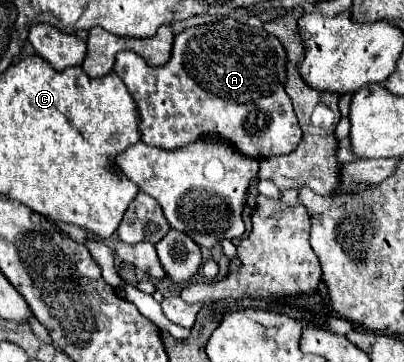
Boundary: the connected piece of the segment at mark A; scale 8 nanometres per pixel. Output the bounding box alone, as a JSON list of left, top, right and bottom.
[113,18,301,160]

